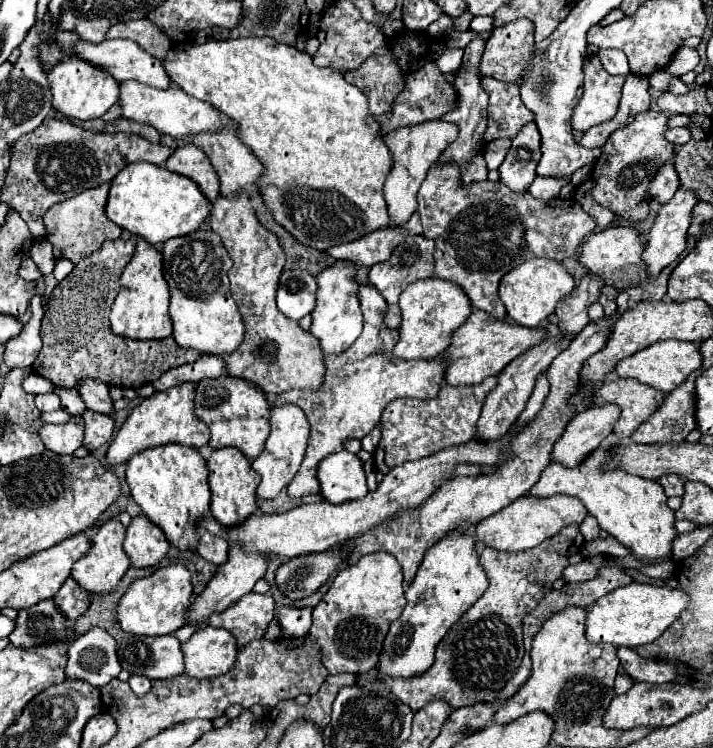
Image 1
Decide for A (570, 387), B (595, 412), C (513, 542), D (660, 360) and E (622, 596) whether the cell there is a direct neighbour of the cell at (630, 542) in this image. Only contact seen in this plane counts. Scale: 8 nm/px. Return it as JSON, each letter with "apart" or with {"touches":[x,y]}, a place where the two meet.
{"A":{"touches":[539,478]},"B":{"touches":[574,466]},"C":{"touches":[564,494]},"D":"apart","E":"apart"}

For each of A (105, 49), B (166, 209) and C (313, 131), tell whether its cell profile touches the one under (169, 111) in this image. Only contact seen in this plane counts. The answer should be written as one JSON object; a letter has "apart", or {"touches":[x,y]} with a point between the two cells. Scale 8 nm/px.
{"A":{"touches":[145,84]},"B":"apart","C":{"touches":[208,104]}}

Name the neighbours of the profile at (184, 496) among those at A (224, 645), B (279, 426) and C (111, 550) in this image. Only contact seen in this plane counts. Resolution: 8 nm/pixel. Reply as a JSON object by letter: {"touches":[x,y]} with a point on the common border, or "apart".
{"A":"apart","B":"apart","C":"apart"}

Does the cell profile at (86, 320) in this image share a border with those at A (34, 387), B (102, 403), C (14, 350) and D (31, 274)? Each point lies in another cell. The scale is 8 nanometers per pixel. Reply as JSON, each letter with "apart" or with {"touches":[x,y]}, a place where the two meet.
{"A":{"touches":[44,378]},"B":{"touches":[92,378]},"C":{"touches":[39,335]},"D":"apart"}

